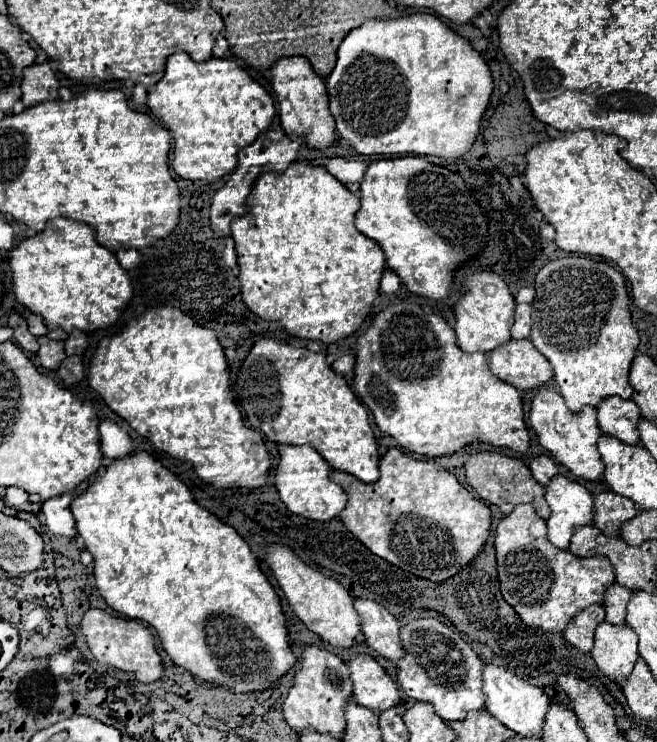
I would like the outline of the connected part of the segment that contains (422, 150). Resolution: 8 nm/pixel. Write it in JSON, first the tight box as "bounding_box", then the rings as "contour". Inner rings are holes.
{"bounding_box":[327,13,493,159],"contour":[[[415,13],[415,15],[405,15],[405,17],[389,19],[389,21],[377,21],[377,19],[365,21],[359,29],[353,29],[337,51],[337,65],[327,79],[327,89],[329,89],[329,99],[331,99],[331,113],[337,123],[337,133],[343,139],[347,139],[355,147],[357,153],[361,153],[361,155],[393,155],[393,157],[413,153],[413,155],[435,155],[435,157],[443,157],[443,159],[459,159],[471,149],[471,145],[475,143],[475,139],[479,135],[483,113],[489,107],[489,99],[493,93],[493,79],[491,79],[491,71],[489,71],[487,63],[469,45],[469,41],[465,41],[461,35],[453,33],[435,15]],[[387,83],[393,83],[391,85],[391,101],[387,101]]]}

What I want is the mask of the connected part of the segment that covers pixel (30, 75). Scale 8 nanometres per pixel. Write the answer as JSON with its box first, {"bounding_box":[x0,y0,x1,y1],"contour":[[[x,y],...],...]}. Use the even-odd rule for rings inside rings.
{"bounding_box":[21,63,59,107],"contour":[[[35,63],[33,67],[27,67],[25,75],[23,75],[21,91],[23,91],[21,101],[25,107],[33,107],[33,105],[39,105],[45,101],[59,99],[59,81],[57,81],[51,65]]]}

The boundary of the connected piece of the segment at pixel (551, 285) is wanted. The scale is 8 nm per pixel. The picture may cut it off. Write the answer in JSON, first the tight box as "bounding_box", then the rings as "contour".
{"bounding_box":[531,255,639,413],"contour":[[[569,255],[547,263],[535,279],[535,301],[533,301],[533,331],[531,343],[545,355],[555,369],[555,383],[561,397],[573,413],[579,413],[585,405],[597,407],[603,399],[619,395],[631,399],[633,387],[629,385],[629,367],[639,345],[637,329],[631,321],[629,295],[625,289],[625,277],[615,267],[595,261],[591,257]]]}

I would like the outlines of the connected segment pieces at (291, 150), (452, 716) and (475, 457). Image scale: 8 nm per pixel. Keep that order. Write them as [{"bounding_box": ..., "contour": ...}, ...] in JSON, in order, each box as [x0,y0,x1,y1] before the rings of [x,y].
[{"bounding_box":[211,129,303,239],"contour":[[[269,129],[265,135],[261,135],[255,143],[251,143],[249,147],[241,149],[239,151],[239,163],[235,167],[235,171],[231,173],[229,181],[225,183],[223,189],[219,189],[213,197],[213,203],[211,203],[211,229],[215,233],[215,239],[223,239],[223,237],[229,237],[231,235],[231,219],[235,217],[241,217],[245,215],[247,207],[245,207],[245,199],[247,195],[251,193],[251,187],[255,185],[257,177],[261,173],[283,173],[295,159],[297,159],[297,151],[301,147],[303,139],[289,139],[281,129]]]},{"bounding_box":[397,619,487,721],"contour":[[[415,619],[413,623],[403,625],[401,643],[405,647],[405,657],[397,663],[397,683],[407,697],[431,703],[445,721],[461,721],[469,711],[485,709],[487,697],[481,691],[483,661],[461,639],[457,629],[443,625],[439,619]]]},{"bounding_box":[465,451,551,519],"contour":[[[487,451],[473,453],[473,455],[467,457],[465,475],[467,475],[469,485],[477,491],[477,495],[487,503],[497,505],[505,515],[509,515],[521,503],[533,503],[535,511],[541,519],[549,519],[549,515],[551,515],[549,505],[545,501],[543,485],[539,485],[533,479],[529,467],[519,459],[513,459],[513,457],[507,457],[507,455],[501,455],[501,453],[487,453]]]}]

